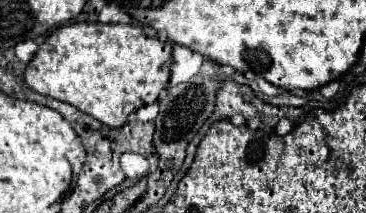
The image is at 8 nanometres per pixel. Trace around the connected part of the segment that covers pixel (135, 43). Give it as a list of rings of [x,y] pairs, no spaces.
[[[82,22],[54,30],[28,62],[24,82],[50,98],[68,102],[108,128],[120,128],[138,108],[158,100],[170,78],[172,44],[150,38],[140,26]]]

